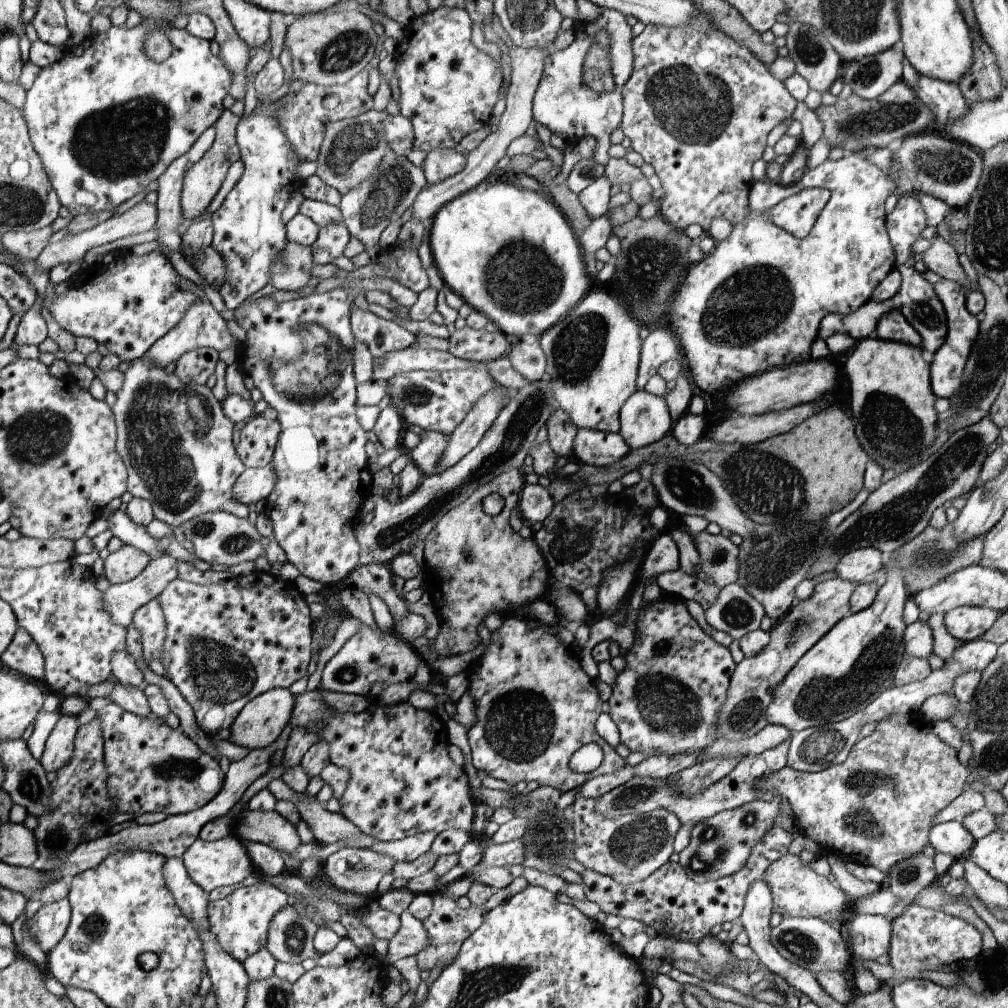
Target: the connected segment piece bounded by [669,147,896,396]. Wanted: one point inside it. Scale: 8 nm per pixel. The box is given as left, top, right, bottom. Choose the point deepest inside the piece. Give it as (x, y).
(755, 303)

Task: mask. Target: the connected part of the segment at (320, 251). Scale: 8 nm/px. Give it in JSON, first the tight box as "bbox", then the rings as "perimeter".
{"bbox":[310,223,350,266],"perimeter":[[[342,223],[320,229],[317,240],[310,247],[314,264],[324,266],[342,257],[350,238]]]}

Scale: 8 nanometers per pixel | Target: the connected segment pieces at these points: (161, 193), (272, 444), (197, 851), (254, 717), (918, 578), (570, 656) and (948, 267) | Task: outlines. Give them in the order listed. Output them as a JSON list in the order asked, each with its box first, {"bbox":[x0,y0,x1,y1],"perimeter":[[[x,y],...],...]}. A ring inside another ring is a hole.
[{"bbox":[154,126,215,260],"perimeter":[[[212,126],[200,136],[199,140],[196,140],[196,143],[186,155],[180,156],[179,159],[177,159],[175,163],[173,163],[171,167],[169,167],[167,171],[164,172],[164,174],[161,175],[157,180],[157,222],[154,227],[158,233],[158,244],[160,244],[160,250],[158,252],[160,252],[160,254],[162,254],[164,257],[168,258],[168,260],[171,260],[169,258],[171,254],[168,254],[168,252],[179,252],[181,250],[181,236],[186,225],[180,205],[185,173],[208,153],[208,150],[212,147],[214,140],[215,129],[214,126]],[[164,250],[168,250],[168,252],[164,252]]]},{"bbox":[236,414,281,469],"perimeter":[[[255,414],[242,428],[236,452],[248,469],[263,468],[272,463],[281,434],[281,424],[268,420],[263,414]]]},{"bbox":[181,836,256,893],"perimeter":[[[228,836],[215,842],[197,839],[181,857],[191,880],[198,884],[206,893],[229,885],[239,886],[251,873],[256,872],[251,858],[248,857],[246,846],[238,836]]]},{"bbox":[229,687,294,751],"perimeter":[[[288,687],[274,688],[269,692],[264,692],[250,700],[239,713],[239,717],[230,728],[229,740],[240,747],[245,747],[248,751],[270,747],[290,723],[294,709],[294,696]]]},{"bbox":[892,522,983,597],"perimeter":[[[948,522],[942,531],[936,531],[926,526],[925,530],[914,541],[896,553],[892,553],[892,557],[898,559],[902,566],[907,591],[911,597],[932,587],[958,569],[976,565],[980,561],[981,549],[983,548],[982,538],[964,545],[957,544],[951,532],[952,528],[953,524]]]},{"bbox":[468,613,624,794],"perimeter":[[[510,613],[502,626],[492,632],[486,653],[469,670],[469,690],[476,704],[476,716],[468,729],[468,743],[474,767],[487,776],[516,786],[534,781],[563,794],[597,776],[618,772],[624,768],[624,760],[594,730],[594,722],[602,712],[602,700],[594,682],[584,674],[574,652],[556,634],[548,634],[548,630],[548,625],[541,624],[529,630],[522,615]],[[586,744],[596,744],[602,750],[603,762],[593,772],[577,774],[571,770],[570,760]]]},{"bbox":[924,236,970,292],"perimeter":[[[934,236],[934,242],[924,252],[924,263],[927,270],[937,273],[941,278],[958,281],[970,292],[970,282],[962,266],[959,264],[959,255],[954,246],[948,244],[940,236]]]}]

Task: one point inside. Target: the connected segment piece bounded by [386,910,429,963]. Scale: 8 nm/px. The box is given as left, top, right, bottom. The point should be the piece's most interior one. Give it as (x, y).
(411, 937)

